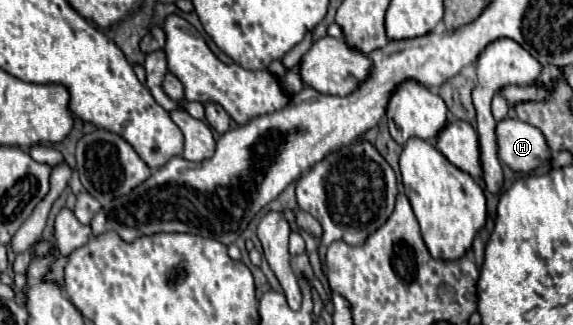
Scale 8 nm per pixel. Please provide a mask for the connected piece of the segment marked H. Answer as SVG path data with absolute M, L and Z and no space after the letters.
M505 119L497 123L499 159L513 171L531 173L551 163L551 151L545 143L545 135L537 127L519 121Z

